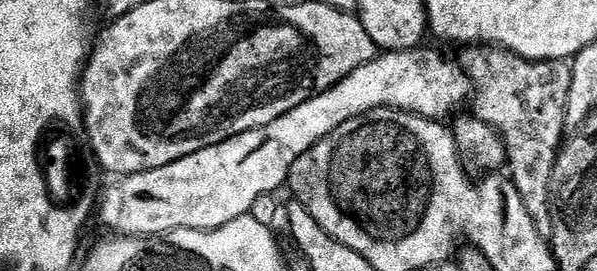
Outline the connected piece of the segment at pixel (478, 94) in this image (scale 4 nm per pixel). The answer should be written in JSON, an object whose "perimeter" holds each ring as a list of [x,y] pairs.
{"perimeter":[[[471,44],[464,50],[467,51],[457,62],[473,91],[474,117],[495,127],[496,131],[508,130],[515,134],[515,138],[507,142],[509,178],[520,193],[535,228],[549,240],[553,230],[550,185],[565,134],[572,67],[563,60],[522,58],[520,54],[491,44]]]}

